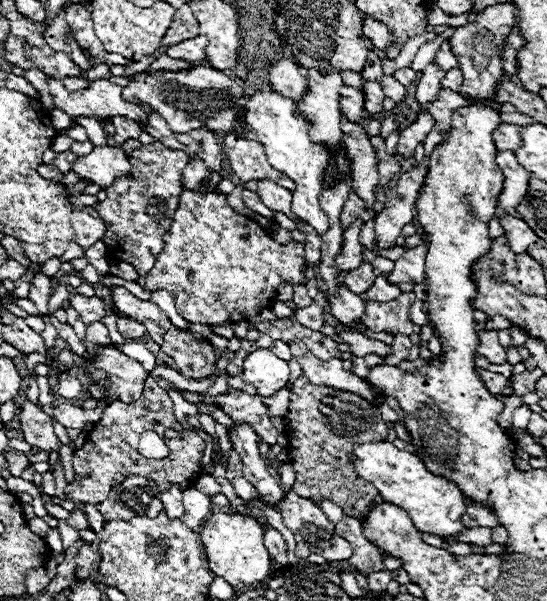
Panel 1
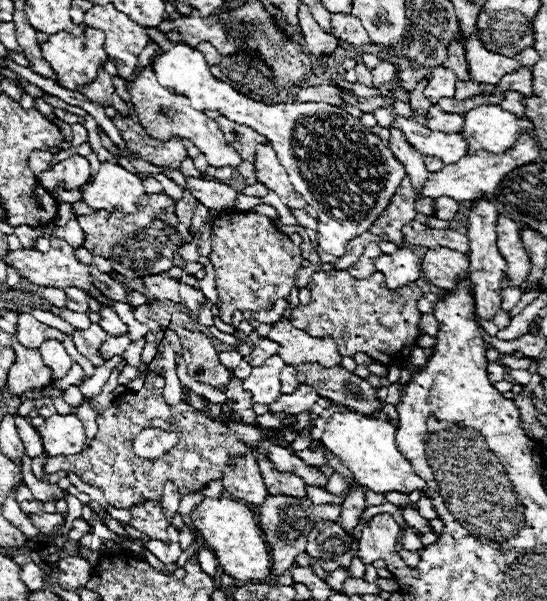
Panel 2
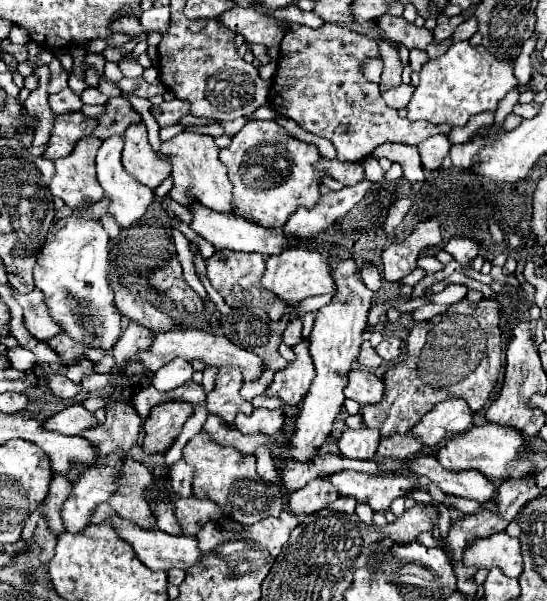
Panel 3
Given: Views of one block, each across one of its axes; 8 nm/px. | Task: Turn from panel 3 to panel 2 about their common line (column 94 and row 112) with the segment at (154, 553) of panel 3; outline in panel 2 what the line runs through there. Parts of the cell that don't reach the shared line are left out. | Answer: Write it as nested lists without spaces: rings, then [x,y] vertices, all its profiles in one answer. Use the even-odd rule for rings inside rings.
[[[508,91],[504,94],[504,102],[500,104],[504,110],[516,114],[516,116],[524,116],[524,106],[522,105],[522,94],[520,92]]]

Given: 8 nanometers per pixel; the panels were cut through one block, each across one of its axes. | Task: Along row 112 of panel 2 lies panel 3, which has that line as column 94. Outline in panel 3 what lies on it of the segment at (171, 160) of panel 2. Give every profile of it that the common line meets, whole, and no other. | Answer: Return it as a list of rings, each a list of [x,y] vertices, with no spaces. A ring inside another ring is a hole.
[[[110,98],[104,114],[98,116],[96,120],[98,120],[98,126],[94,130],[94,136],[98,136],[100,140],[106,140],[114,134],[122,136],[124,130],[132,124],[138,124],[142,120],[142,116],[138,112],[134,112],[124,98]]]

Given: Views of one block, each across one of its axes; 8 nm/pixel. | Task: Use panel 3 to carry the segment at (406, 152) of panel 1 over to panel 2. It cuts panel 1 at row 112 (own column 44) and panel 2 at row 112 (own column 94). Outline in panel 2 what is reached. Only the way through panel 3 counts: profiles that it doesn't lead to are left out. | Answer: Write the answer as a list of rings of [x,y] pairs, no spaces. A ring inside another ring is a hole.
[[[424,78],[424,80],[420,80],[420,84],[416,84],[416,88],[410,92],[410,106],[412,106],[414,110],[418,110],[420,114],[426,114],[428,108],[432,106],[432,102],[424,96],[426,84],[428,84],[428,80]]]

